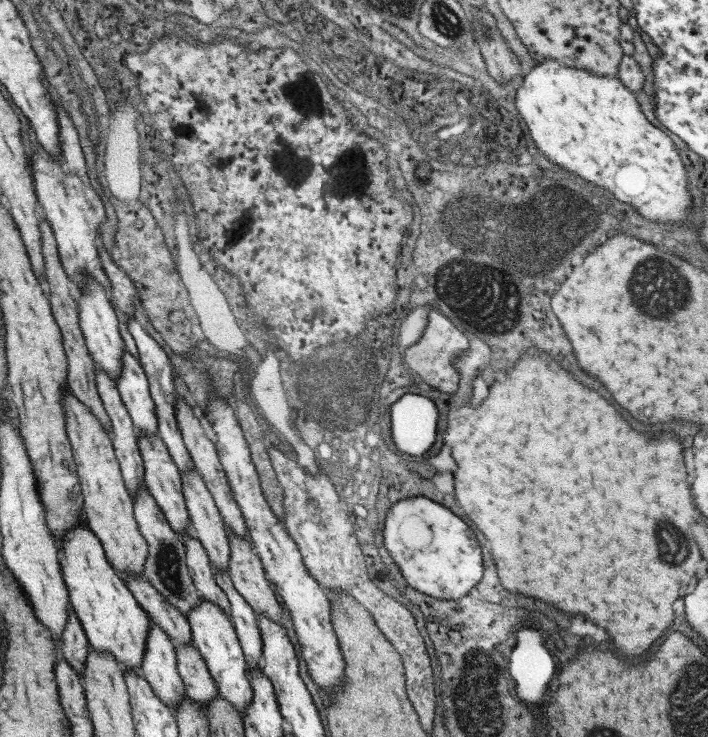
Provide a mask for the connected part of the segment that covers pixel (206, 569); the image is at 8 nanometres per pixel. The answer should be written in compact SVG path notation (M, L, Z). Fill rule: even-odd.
M193 533L182 536L187 556L187 569L194 586L202 597L220 605L229 618L230 603L227 594L216 584L213 566L206 549Z

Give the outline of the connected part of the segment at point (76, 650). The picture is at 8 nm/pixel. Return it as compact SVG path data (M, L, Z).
M70 606L68 611L68 622L62 632L60 646L60 657L66 659L69 665L83 678L85 660L89 651L89 640L85 630Z

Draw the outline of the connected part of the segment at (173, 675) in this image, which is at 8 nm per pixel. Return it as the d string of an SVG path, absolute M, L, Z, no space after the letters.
M152 620L140 673L151 684L156 696L175 712L175 708L186 696L185 686L177 669L175 644L157 622Z

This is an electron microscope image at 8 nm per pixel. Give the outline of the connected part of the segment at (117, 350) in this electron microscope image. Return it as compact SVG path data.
M88 278L86 288L81 290L82 296L78 296L78 315L80 315L79 327L81 328L85 344L92 360L114 382L119 377L122 356L124 356L125 343L119 331L119 321L111 304L108 293L98 284L98 281Z

